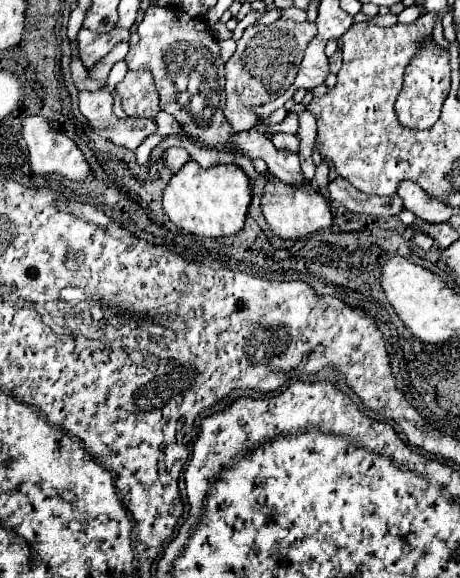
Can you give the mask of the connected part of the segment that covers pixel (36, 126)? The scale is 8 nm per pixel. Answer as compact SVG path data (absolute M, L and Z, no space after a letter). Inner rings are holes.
M26 117L22 121L22 131L24 131L24 141L28 145L30 167L34 169L36 175L62 175L70 181L84 181L90 177L90 165L84 159L82 151L74 145L70 137L58 133L44 117Z

